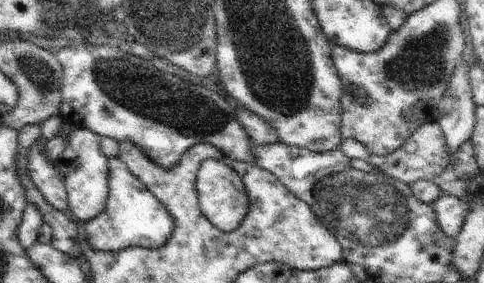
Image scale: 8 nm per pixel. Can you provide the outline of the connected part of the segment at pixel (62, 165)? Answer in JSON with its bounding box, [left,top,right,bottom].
[54,122,110,222]

